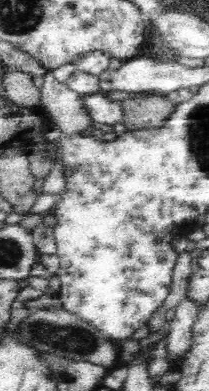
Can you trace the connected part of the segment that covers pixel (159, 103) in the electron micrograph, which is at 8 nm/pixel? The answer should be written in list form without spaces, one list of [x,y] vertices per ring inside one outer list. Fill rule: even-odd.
[[[159,94],[126,98],[120,103],[123,107],[122,123],[127,128],[126,132],[160,128],[176,106],[167,95]]]

